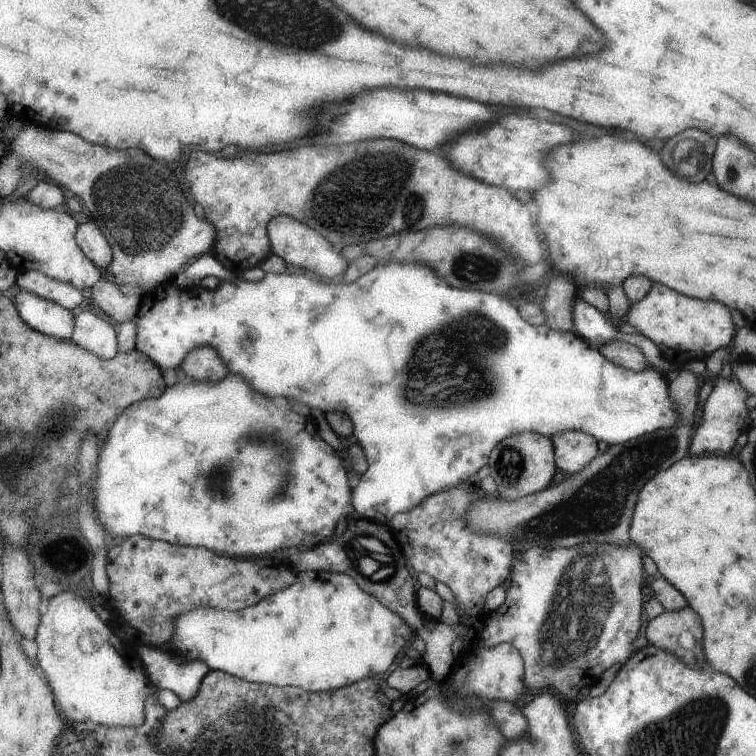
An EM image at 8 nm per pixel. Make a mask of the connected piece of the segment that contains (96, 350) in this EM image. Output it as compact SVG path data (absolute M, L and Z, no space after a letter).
M87 310L77 314L76 326L70 341L99 358L113 358L118 351L115 328Z

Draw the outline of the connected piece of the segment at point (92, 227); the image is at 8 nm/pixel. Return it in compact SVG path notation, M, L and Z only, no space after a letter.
M82 222L77 226L77 234L75 236L77 246L80 246L81 252L89 259L95 266L100 268L103 272L109 262L111 262L111 248L105 240L99 227L93 222Z

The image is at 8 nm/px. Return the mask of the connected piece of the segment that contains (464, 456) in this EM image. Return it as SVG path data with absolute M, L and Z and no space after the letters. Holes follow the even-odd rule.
M385 261L385 264L376 264L369 272L349 284L345 284L345 282L327 284L325 281L313 280L306 274L285 274L284 272L281 274L265 273L261 280L256 282L243 280L239 275L234 275L231 282L219 280L219 284L213 289L203 289L198 285L185 290L183 287L173 287L171 282L160 283L143 296L139 310L131 322L135 324L134 349L152 359L162 371L174 370L180 366L180 362L184 360L188 352L191 352L191 349L196 349L197 346L212 346L223 359L224 365L228 367L228 372L239 374L241 378L245 379L245 382L249 382L249 386L253 386L253 390L259 390L269 396L293 398L297 402L307 404L309 408L313 406L323 412L327 412L327 410L345 412L353 422L353 432L349 440L357 438L359 446L363 448L365 454L369 454L369 458L367 458L369 466L363 474L359 475L359 482L353 488L352 506L359 518L379 525L387 526L391 517L397 513L409 512L431 494L456 487L457 484L465 485L465 480L469 476L473 476L483 464L488 463L488 456L492 449L511 434L532 432L545 436L545 438L551 438L557 433L564 433L565 430L577 430L577 432L589 434L591 438L596 438L597 442L603 440L610 445L632 441L633 438L653 434L657 430L669 430L671 426L677 426L677 422L681 422L677 404L670 397L669 376L662 375L653 367L635 371L617 366L572 331L551 330L545 324L537 326L527 324L505 298L501 298L495 293L457 290L456 287L449 286L432 267L415 264L415 262L401 264ZM487 350L493 352L491 354L493 360L489 364L483 364L479 358Z

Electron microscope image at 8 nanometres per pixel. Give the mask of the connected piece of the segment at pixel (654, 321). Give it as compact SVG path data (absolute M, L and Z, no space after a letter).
M651 284L649 292L630 305L623 321L651 340L663 358L677 367L688 361L705 360L717 348L729 348L735 332L727 306L677 294L663 284Z

